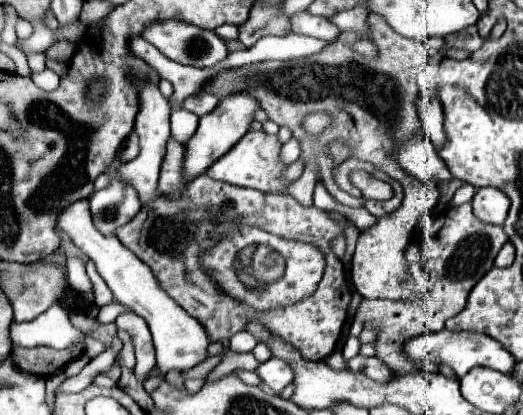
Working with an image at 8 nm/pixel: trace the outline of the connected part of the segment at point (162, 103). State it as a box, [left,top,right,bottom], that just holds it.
[120,79,170,203]

